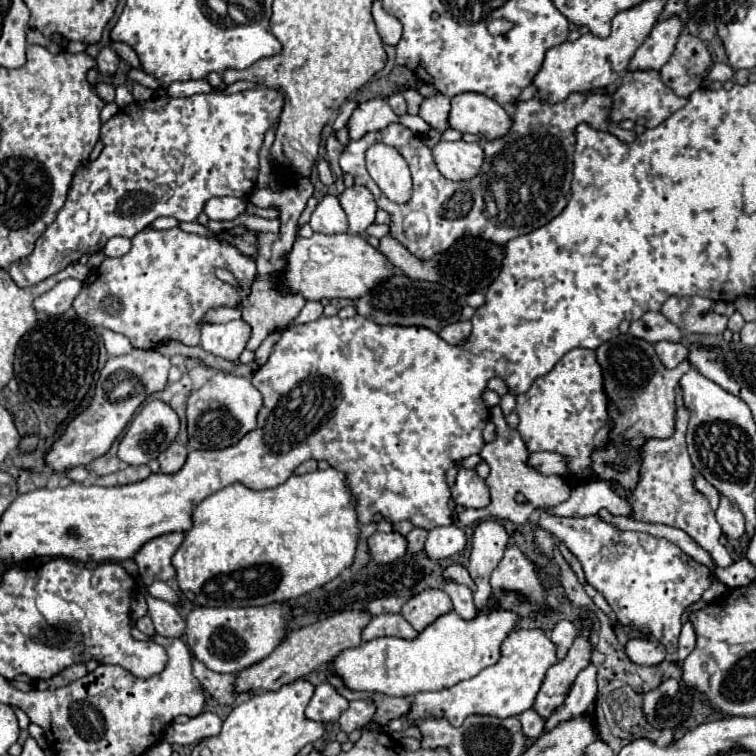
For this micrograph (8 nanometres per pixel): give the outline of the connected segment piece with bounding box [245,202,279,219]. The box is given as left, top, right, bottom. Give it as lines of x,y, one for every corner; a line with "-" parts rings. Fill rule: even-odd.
247,202
246,213
253,213
253,215
261,215
261,217
265,217
265,219
279,219
279,209
275,209
275,207
271,207
268,209
265,208
254,208
252,209
252,204

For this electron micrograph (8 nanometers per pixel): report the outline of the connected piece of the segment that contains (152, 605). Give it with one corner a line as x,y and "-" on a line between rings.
141,587
141,589
147,597
149,617
153,619
155,633
163,635
163,637
181,637
185,633
185,621
181,619
177,609
167,601
161,601
161,599
155,599
155,597
147,595
145,587

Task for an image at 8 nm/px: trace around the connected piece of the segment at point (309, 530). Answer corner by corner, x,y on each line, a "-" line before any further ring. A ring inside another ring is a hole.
329,467
305,475
291,475
283,485
263,491
251,491
239,483
209,495
193,513
193,529
173,555
179,589
193,603
203,607
263,607
297,599
325,583
333,581
355,561
361,525
357,519
357,501
349,489
345,473

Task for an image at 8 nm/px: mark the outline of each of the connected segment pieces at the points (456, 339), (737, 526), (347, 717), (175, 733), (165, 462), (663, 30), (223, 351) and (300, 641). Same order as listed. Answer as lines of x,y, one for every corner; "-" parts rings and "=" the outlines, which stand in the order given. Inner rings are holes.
459,321
459,323
447,325
439,333
439,337
449,345
463,345
469,339
469,335
471,335
471,321
=
721,495
721,503
717,509
717,523
723,529
723,535
729,539
739,539
745,533
745,517
739,511
737,503
729,497
=
351,701
349,709
341,713
341,717
337,719
341,731
351,733
355,729
363,729
375,713
375,705
371,701
=
201,713
187,723
171,723
165,729
165,741
171,745
195,745
207,737
221,733
221,719
215,713
=
173,443
165,453
161,453
157,459
159,459
159,465
161,465
161,473
165,475
173,475
177,471
181,471
181,467
185,465
185,459
187,459
187,447
179,445
179,443
=
671,17
667,21
661,21
653,27
649,37
643,41
643,45
635,51
629,71
659,71
665,61
671,57
677,37
681,35
681,21
677,17
=
241,319
223,325
205,323
201,327
201,347
217,357
237,361
249,339
249,325
=
345,611
345,613
337,613
333,617
321,619
313,625
301,627
297,631
289,631
269,657
261,659
259,663
255,663
251,667
241,669
235,675
235,693
251,693
251,691
259,691
259,689
279,691
289,681
309,675
317,667
333,661
341,651
345,651
349,647
357,647
361,643
361,629
369,623
369,619
371,617
363,611

